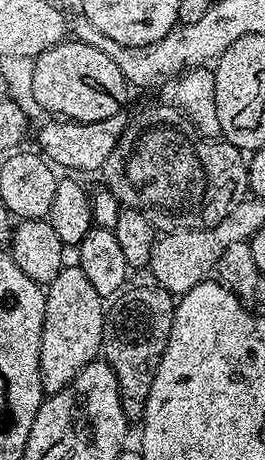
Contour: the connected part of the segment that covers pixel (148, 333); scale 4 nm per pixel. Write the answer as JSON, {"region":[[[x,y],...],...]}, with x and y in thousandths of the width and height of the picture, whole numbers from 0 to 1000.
{"region":[[[562,617],[521,620],[509,628],[479,626],[442,648],[445,665],[404,687],[400,717],[385,730],[392,783],[438,815],[460,883],[491,911],[532,909],[551,889],[558,859],[574,850],[574,824],[589,824],[611,765],[634,754],[664,661],[660,639],[615,620]]]}

